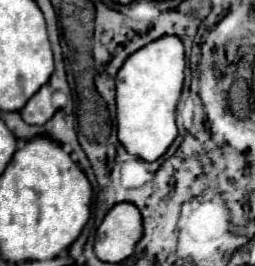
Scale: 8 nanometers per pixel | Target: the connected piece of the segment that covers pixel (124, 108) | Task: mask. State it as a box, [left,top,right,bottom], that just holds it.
[115,35,184,161]

